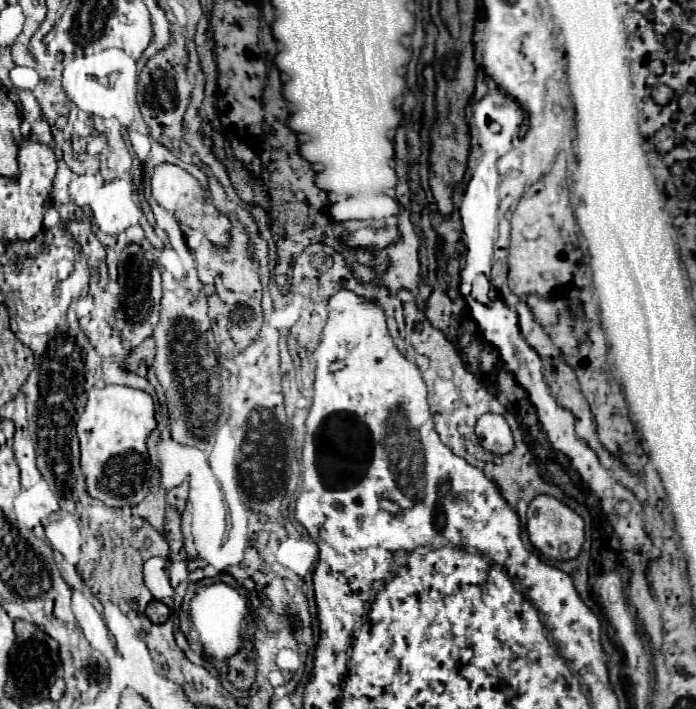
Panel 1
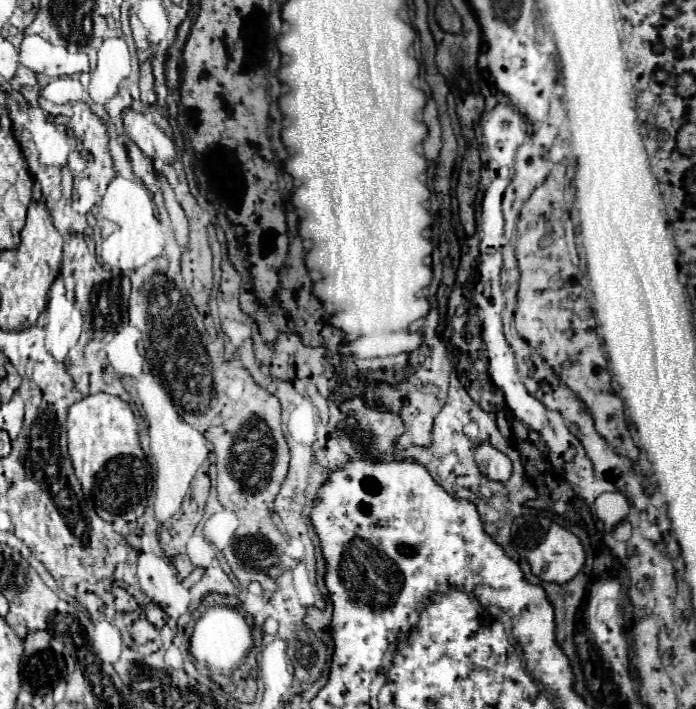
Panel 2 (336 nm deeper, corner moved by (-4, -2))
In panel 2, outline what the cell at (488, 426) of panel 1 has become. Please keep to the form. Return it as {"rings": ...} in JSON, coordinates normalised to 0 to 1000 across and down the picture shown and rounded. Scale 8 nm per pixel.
{"rings":[[[690,625],[684,630],[684,642],[681,642],[690,664],[710,678],[727,678],[733,676],[736,667],[736,650],[730,642],[718,639],[713,630],[701,628],[701,625]]]}

